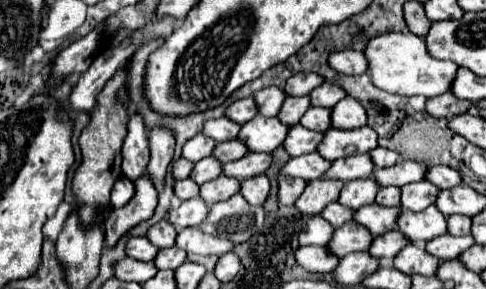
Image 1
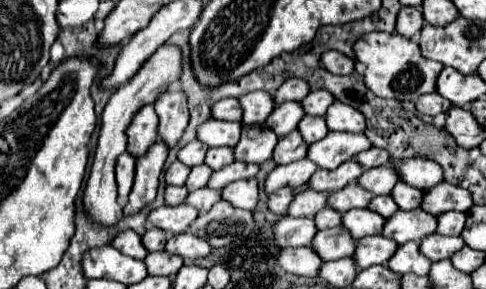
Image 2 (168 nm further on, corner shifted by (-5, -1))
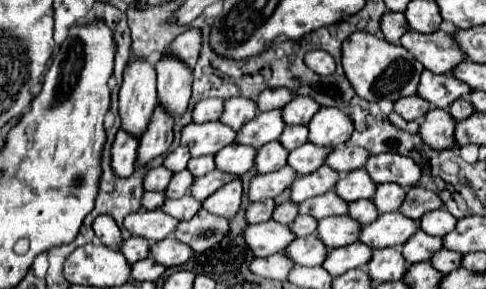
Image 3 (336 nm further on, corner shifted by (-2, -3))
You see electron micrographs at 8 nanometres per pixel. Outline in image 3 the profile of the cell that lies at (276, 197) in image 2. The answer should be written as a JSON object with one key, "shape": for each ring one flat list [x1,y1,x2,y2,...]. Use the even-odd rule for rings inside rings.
{"shape":[[272,199,250,203,250,207,246,209,246,221,252,223,252,225,268,221,270,215,272,215,272,211,274,211,274,201]]}

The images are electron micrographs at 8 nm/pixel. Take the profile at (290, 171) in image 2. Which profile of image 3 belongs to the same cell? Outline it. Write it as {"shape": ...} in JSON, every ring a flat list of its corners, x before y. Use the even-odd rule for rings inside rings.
{"shape":[[288,165,284,169,272,171,272,173,254,175,250,181,250,187,248,187,248,199,250,199,250,203,272,199,272,197,280,195,284,189,288,189,294,179,296,179,296,173,292,169,288,169]]}

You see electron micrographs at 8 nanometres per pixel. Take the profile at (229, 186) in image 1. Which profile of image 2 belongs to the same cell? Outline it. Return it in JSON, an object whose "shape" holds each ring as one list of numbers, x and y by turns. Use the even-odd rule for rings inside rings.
{"shape":[[203,187,199,191,189,193,185,203,191,203,193,207,197,207,199,211,207,211,213,207,213,203,221,201,221,189,211,189,211,187]]}

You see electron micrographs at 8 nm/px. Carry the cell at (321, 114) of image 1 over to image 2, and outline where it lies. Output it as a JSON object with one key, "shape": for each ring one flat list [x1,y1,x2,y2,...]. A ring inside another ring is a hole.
{"shape":[[305,115,297,127,303,135,303,139,307,143,315,143,319,139,323,139,327,135,327,125,323,117,313,117,313,115]]}

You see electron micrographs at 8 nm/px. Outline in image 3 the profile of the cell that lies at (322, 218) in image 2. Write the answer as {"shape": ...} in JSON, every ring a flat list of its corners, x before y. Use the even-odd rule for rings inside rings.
{"shape":[[298,215,298,217,294,219,294,223,290,225,290,229,292,229,292,233,294,233,296,237,312,235,312,233,316,231,316,219,306,217,306,215]]}

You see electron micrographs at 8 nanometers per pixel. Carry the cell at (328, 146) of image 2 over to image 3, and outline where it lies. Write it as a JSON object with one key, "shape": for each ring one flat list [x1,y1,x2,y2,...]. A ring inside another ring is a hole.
{"shape":[[312,143,300,145,300,149,292,149,288,155,288,165,296,171,296,175,308,175,324,165,324,157,330,153,330,147,318,147]]}

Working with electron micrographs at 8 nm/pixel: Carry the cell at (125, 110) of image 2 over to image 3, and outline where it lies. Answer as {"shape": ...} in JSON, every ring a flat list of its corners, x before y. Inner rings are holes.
{"shape":[[186,29,182,35,178,35,168,49,172,49,190,69,194,69,198,55,200,55,200,47,202,47,202,31,200,29]]}

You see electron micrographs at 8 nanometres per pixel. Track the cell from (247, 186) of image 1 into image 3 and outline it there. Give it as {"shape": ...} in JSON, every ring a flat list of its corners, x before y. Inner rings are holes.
{"shape":[[232,179,216,193,212,193,212,197,202,201,202,209,214,215,220,215,224,219,232,219,238,213,240,203,242,203,242,183,240,179]]}

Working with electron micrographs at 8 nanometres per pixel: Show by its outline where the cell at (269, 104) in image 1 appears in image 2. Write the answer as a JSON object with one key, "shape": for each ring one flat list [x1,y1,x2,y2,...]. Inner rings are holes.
{"shape":[[251,91,239,97,243,105,243,123,245,125,263,125,267,115,275,109,275,99,267,91]]}

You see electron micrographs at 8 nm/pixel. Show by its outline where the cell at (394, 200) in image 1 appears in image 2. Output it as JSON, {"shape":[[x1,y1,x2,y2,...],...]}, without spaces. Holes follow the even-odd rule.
{"shape":[[383,195,383,197,373,197,369,209,377,211,379,215,383,215,385,219,389,219,399,207,395,207,395,201,391,199,391,195]]}

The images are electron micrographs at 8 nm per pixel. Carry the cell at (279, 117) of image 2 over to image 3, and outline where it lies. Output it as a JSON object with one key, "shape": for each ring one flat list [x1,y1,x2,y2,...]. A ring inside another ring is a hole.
{"shape":[[280,109,258,113,252,121,244,123,242,129,236,133,236,143,252,145,258,149,258,147,278,139,282,129,284,129,284,121,282,121]]}

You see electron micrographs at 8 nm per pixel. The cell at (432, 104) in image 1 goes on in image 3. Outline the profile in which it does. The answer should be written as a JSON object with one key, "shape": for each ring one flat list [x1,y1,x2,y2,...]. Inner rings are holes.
{"shape":[[412,95,412,97,402,97,398,101,394,101,394,111,398,115,402,115,406,121,418,121,426,115,426,111,430,109,430,103]]}

